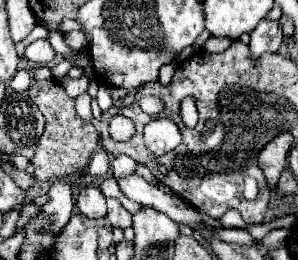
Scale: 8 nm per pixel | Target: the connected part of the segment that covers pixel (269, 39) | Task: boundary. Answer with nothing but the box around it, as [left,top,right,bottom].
[250,20,282,64]

